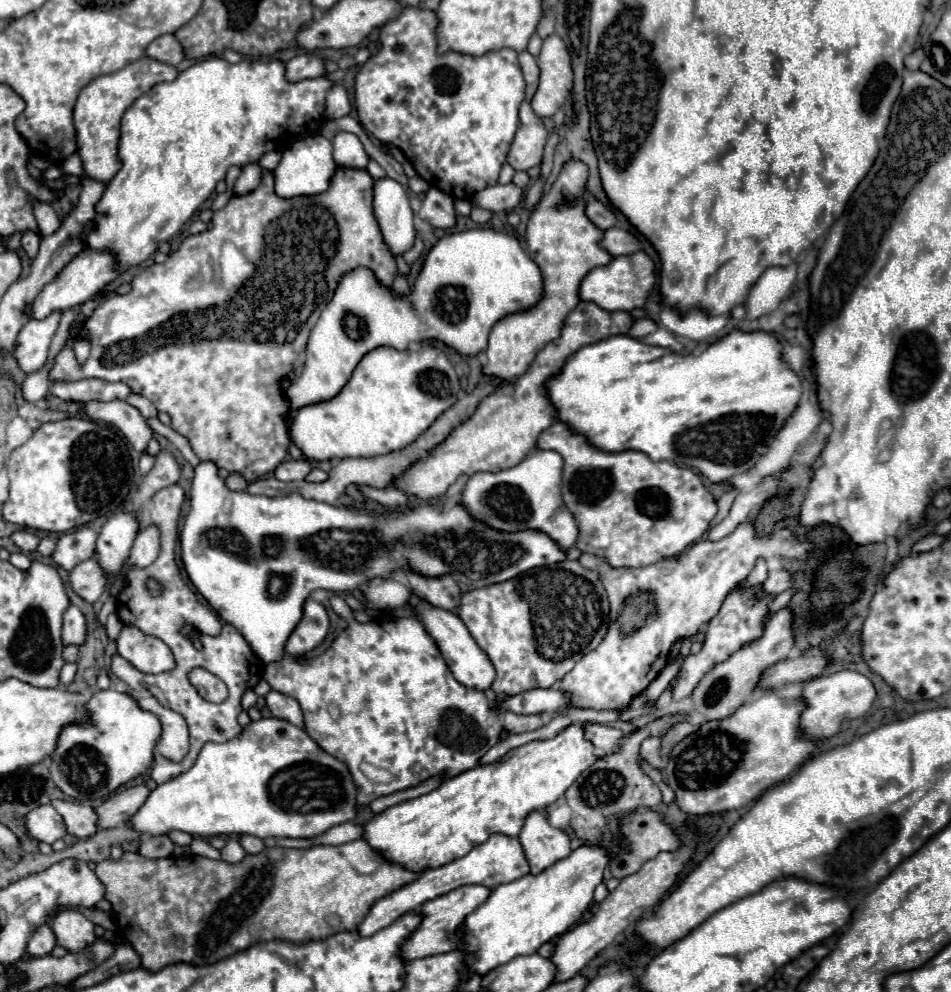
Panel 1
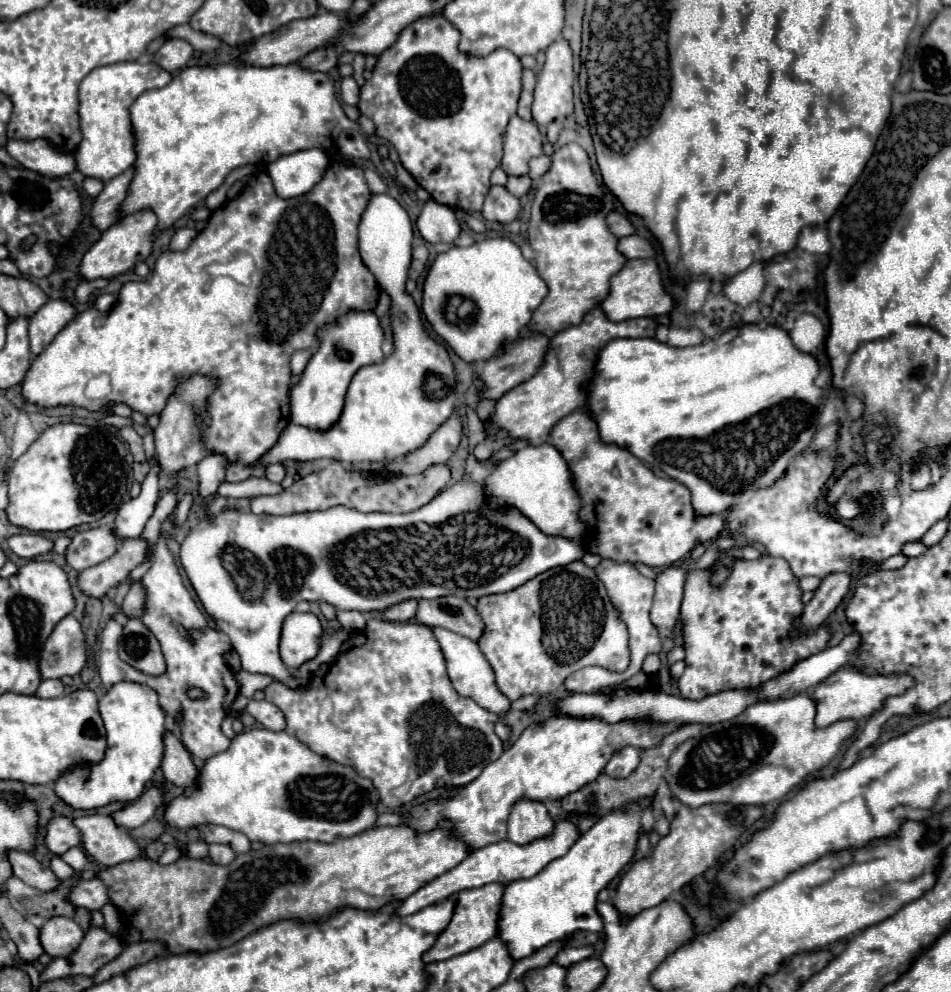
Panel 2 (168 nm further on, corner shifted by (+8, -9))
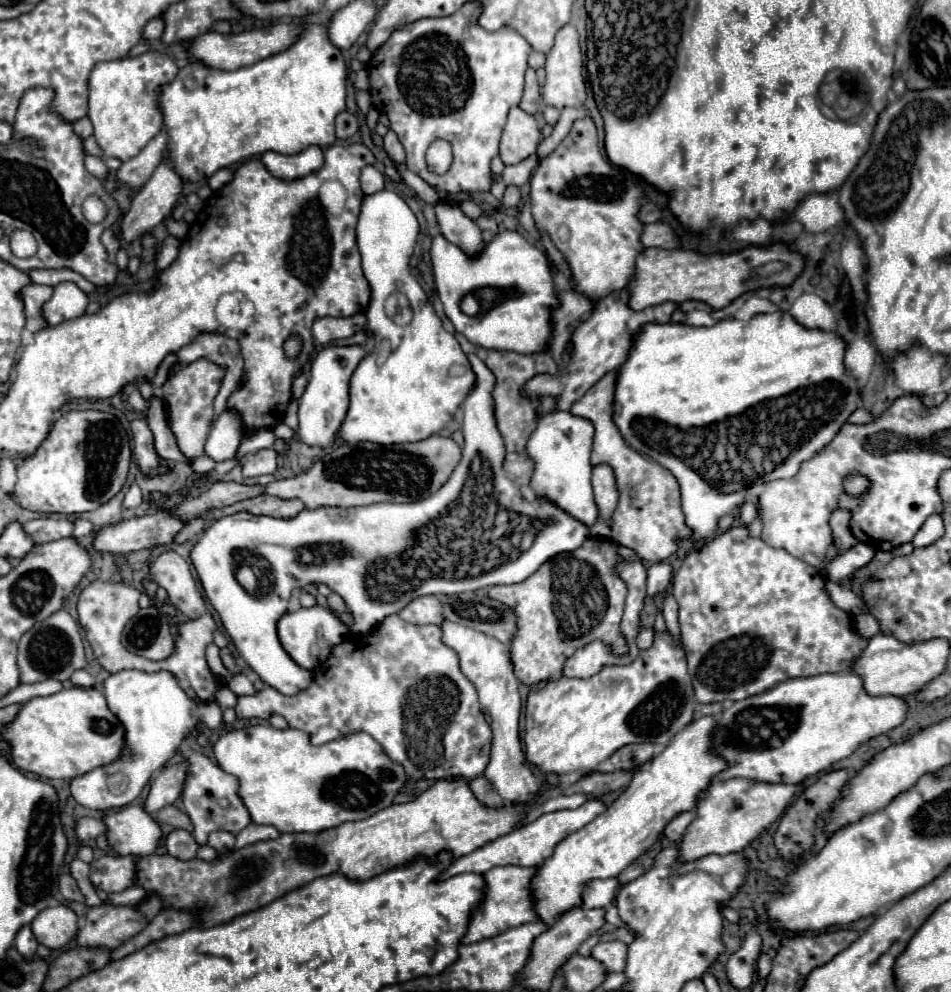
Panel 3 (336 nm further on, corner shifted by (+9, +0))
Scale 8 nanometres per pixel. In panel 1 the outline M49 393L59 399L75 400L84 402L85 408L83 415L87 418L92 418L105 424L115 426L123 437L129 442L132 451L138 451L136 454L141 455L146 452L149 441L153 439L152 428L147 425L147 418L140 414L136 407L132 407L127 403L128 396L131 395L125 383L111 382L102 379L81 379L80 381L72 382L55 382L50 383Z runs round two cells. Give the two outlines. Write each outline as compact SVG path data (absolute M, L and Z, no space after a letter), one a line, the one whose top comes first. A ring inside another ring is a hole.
M89 378L80 381L50 383L49 393L64 400L71 399L84 403L109 402L116 399L127 401L128 396L131 395L131 389L125 383Z
M119 399L109 402L89 401L84 406L84 417L115 426L127 439L134 453L134 449L138 455L146 452L149 441L153 439L153 432L147 425L147 418L136 407Z

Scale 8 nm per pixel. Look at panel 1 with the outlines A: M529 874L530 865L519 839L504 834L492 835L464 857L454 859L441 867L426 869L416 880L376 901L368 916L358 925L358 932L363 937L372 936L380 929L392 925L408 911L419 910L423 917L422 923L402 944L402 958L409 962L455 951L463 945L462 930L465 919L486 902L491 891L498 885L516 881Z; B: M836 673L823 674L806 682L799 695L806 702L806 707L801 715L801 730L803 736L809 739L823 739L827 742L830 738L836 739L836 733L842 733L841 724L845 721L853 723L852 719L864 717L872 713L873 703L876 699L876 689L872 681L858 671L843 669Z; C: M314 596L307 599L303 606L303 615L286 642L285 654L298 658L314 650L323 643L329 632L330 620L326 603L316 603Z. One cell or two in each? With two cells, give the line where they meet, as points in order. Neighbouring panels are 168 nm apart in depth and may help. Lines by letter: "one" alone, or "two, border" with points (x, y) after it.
A: two, border (492, 889), (484, 884), (462, 884), (444, 894), (431, 898), (418, 909)
B: one
C: one

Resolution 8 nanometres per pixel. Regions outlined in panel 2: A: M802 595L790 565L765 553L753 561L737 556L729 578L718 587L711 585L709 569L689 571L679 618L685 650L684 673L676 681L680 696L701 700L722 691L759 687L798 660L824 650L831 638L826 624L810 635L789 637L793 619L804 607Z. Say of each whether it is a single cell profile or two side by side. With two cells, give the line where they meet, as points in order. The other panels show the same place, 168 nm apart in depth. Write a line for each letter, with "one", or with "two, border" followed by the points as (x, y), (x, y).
A: one

